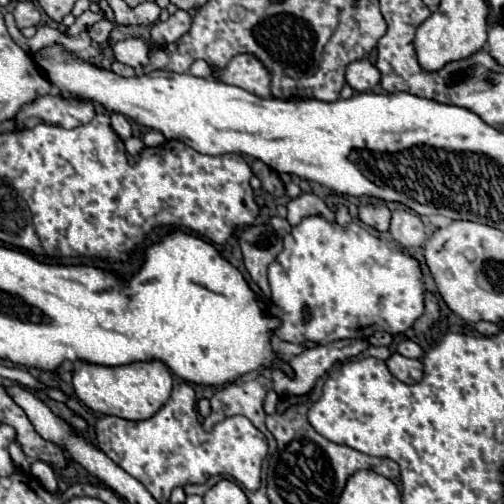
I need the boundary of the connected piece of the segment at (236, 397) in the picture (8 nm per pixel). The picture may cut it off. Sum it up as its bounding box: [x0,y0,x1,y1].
[204,369,277,451]

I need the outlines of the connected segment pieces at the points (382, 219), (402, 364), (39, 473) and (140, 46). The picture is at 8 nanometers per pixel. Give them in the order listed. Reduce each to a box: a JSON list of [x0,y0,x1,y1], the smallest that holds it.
[[358,205,390,231],[386,353,422,385],[30,461,58,493],[112,39,150,71]]

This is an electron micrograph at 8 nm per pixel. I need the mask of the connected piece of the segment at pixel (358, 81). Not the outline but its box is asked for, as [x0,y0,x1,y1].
[346,59,380,93]

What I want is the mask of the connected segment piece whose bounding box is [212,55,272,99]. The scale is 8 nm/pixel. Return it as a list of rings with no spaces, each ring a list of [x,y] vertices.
[[[236,55],[224,69],[212,67],[212,77],[220,79],[222,83],[228,83],[228,85],[242,87],[258,97],[264,97],[264,99],[272,97],[270,73],[252,55]]]

